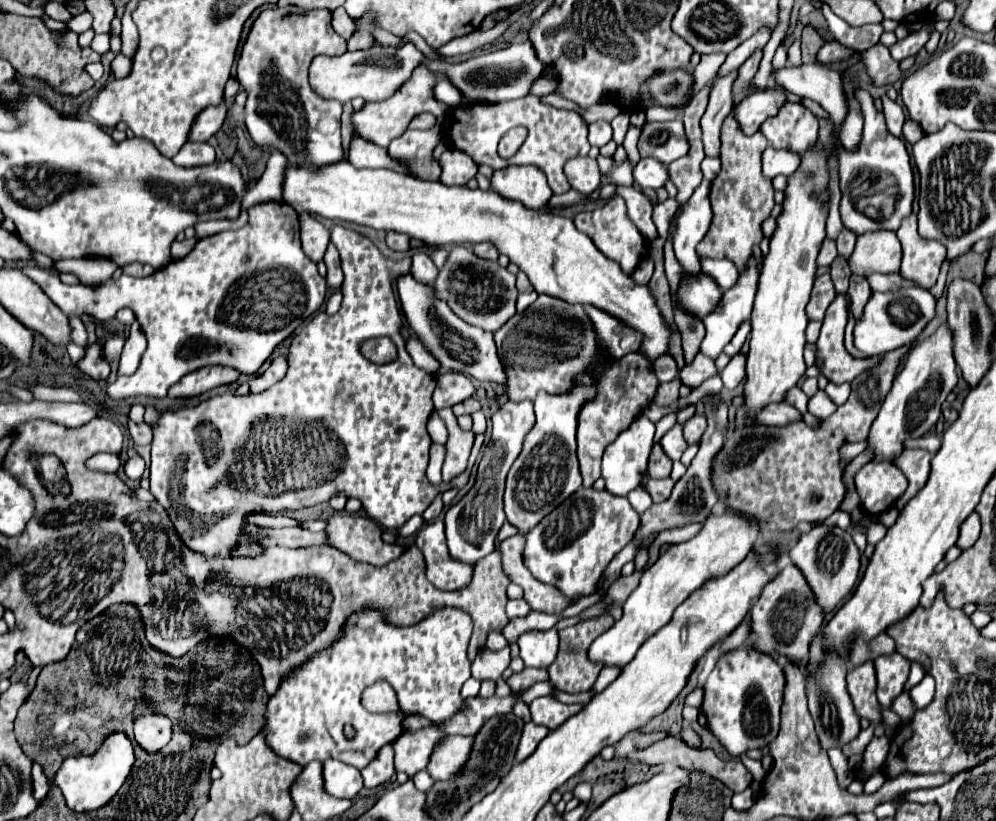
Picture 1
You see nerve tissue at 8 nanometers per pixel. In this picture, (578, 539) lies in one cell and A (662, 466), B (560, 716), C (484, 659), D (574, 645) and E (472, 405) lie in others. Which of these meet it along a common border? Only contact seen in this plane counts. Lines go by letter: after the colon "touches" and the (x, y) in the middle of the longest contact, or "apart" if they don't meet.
A: apart
B: apart
C: apart
D: apart
E: apart

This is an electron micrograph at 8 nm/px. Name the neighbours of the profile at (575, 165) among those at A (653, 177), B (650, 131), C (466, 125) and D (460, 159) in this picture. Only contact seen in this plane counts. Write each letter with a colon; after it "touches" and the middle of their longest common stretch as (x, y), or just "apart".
A: apart
B: apart
C: touches (563, 167)
D: apart

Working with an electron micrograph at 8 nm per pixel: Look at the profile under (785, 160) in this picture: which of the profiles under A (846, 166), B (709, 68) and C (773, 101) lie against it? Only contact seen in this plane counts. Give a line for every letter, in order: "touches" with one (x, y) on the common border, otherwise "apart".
A: apart
B: apart
C: apart

